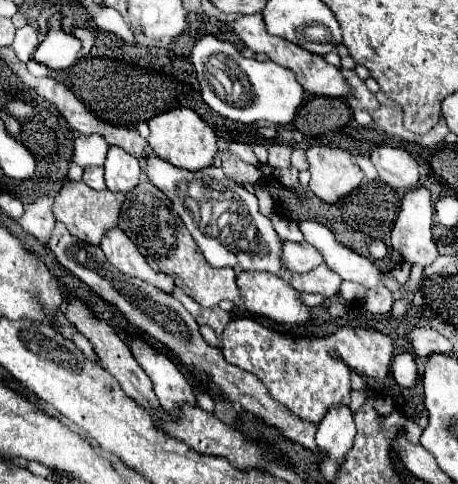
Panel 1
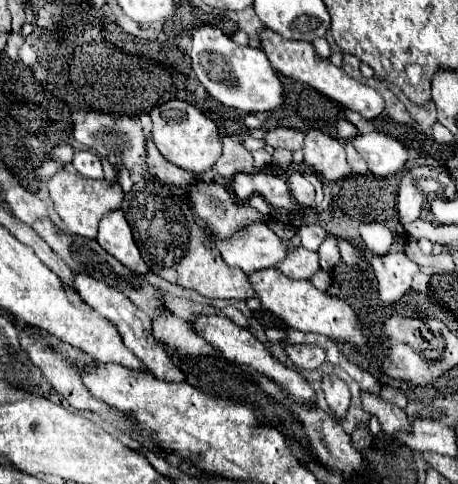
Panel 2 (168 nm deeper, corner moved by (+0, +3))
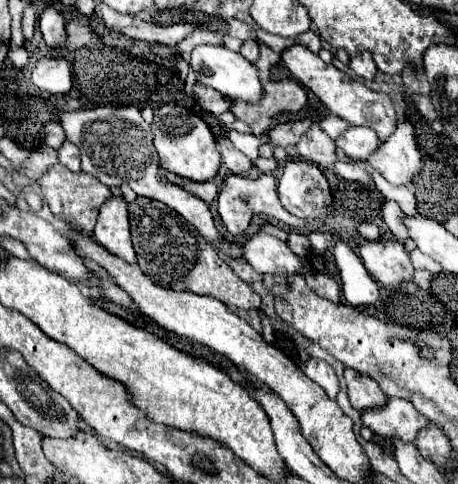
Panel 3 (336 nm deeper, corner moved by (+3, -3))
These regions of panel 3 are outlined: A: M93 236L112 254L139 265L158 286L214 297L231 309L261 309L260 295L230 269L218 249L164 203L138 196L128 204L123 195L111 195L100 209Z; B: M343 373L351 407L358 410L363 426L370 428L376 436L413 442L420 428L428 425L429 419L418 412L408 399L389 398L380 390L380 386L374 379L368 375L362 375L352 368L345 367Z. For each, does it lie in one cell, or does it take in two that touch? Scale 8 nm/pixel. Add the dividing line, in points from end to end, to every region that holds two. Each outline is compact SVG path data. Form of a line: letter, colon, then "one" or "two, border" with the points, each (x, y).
A: two, border (128, 204), (130, 237), (137, 263)
B: two, border (388, 397), (384, 404), (371, 406), (359, 412)

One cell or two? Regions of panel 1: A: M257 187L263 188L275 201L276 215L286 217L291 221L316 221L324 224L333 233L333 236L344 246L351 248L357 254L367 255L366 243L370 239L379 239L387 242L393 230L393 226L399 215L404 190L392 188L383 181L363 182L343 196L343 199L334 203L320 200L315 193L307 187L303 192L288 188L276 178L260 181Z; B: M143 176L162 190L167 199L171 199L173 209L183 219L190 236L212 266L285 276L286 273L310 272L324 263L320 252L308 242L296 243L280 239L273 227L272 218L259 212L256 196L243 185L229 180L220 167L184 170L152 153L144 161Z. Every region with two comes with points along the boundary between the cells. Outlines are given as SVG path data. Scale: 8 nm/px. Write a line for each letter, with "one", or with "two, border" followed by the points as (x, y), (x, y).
A: one
B: two, border (281, 239), (279, 257), (281, 259), (281, 267), (285, 273)

